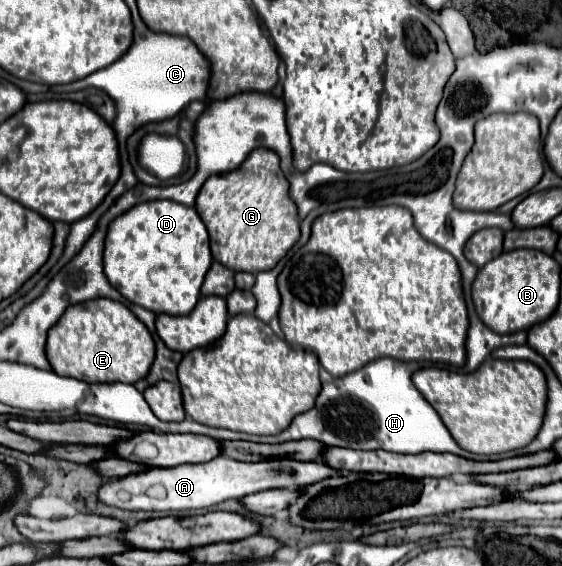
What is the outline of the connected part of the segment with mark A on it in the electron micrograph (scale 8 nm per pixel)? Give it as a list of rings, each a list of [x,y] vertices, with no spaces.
[[[226,456],[204,464],[182,464],[174,468],[150,468],[122,480],[106,482],[98,496],[104,504],[124,510],[200,510],[230,498],[242,498],[260,490],[300,488],[336,476],[326,462],[296,462],[290,458],[272,458],[264,462],[238,462]]]

